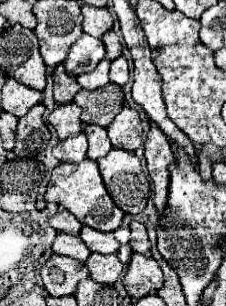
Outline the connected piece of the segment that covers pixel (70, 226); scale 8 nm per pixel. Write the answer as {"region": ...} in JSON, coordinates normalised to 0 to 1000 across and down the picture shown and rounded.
{"region":[[[261,680],[261,693],[243,706],[226,706],[217,732],[252,752],[252,758],[296,758],[296,765],[323,765],[341,771],[350,752],[367,745],[367,732],[288,680]]]}

